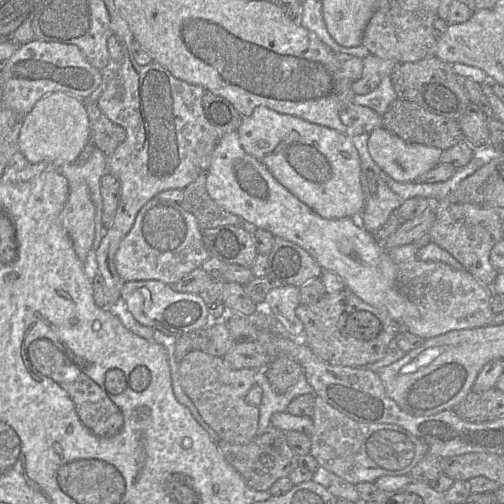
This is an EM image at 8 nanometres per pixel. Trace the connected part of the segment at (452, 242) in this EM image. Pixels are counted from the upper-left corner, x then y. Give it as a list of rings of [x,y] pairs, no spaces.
[[[445,198],[432,202],[435,220],[428,232],[431,240],[450,253],[464,269],[472,274],[480,283],[487,287],[491,287],[499,271],[491,264],[489,257],[493,246],[502,239],[503,214],[495,208],[484,207],[472,203],[450,203]]]

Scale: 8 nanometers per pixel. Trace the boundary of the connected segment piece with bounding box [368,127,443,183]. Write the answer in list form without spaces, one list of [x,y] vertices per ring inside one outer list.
[[[381,127],[369,133],[368,151],[385,174],[408,183],[436,167],[443,150],[408,143]]]

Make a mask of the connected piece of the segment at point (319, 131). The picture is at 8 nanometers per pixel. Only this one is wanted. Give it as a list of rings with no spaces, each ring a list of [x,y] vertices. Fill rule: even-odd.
[[[258,106],[237,129],[244,151],[264,164],[300,201],[327,219],[358,218],[365,206],[360,157],[351,137],[336,130]]]

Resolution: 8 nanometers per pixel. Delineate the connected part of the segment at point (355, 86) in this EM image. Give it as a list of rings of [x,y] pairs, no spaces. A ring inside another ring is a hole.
[[[368,55],[363,59],[361,78],[351,84],[352,91],[355,95],[365,95],[372,92],[378,87],[381,80],[386,76],[390,76],[399,64],[395,60]]]

